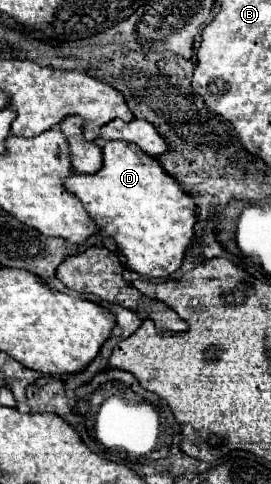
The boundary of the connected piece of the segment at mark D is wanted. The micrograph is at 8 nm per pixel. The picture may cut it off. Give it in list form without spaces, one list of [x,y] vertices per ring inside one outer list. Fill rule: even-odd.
[[[106,142],[104,166],[96,174],[72,174],[66,188],[80,198],[86,212],[118,244],[126,266],[146,278],[168,278],[180,270],[192,246],[196,204],[182,186],[158,166],[156,158],[130,142]]]

